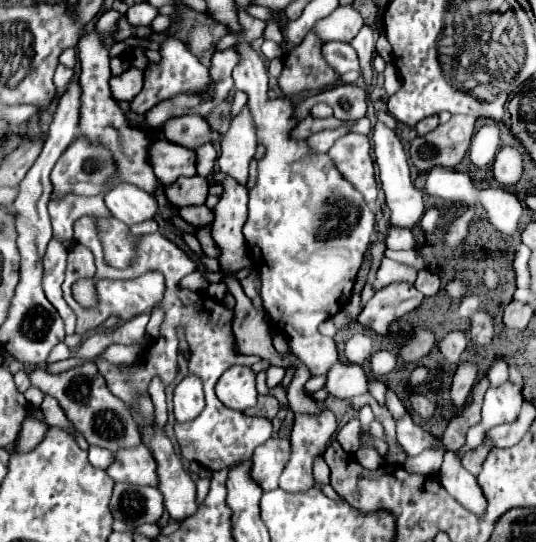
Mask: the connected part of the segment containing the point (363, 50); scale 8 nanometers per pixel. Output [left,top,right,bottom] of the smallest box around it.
[350,26,376,86]

